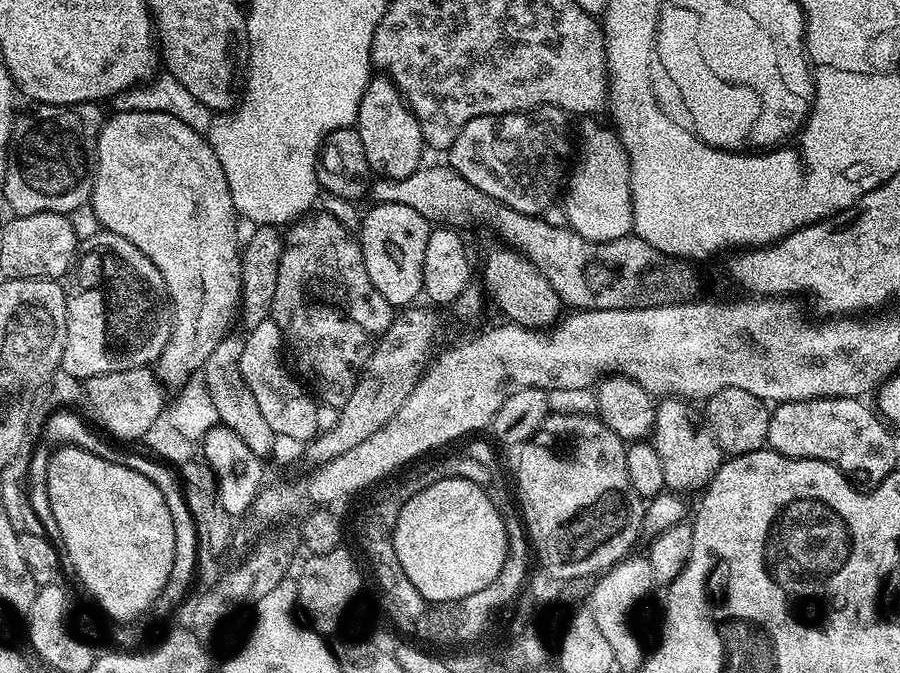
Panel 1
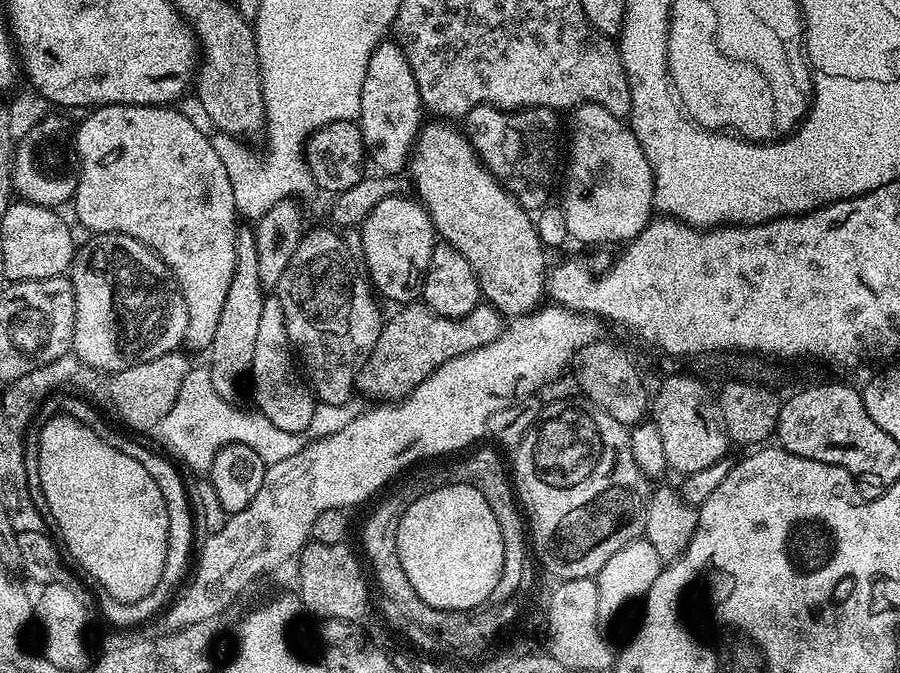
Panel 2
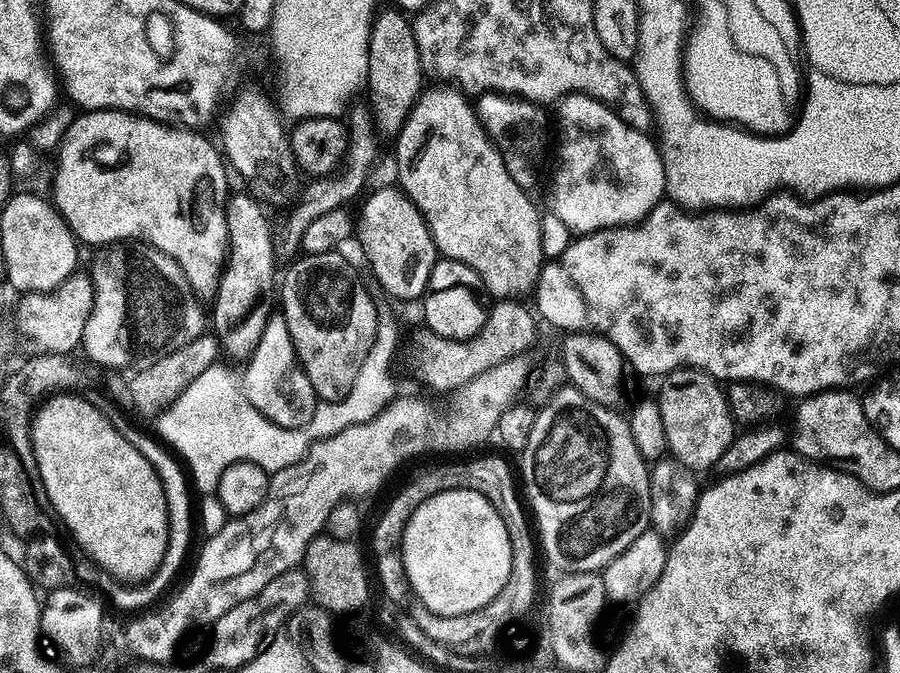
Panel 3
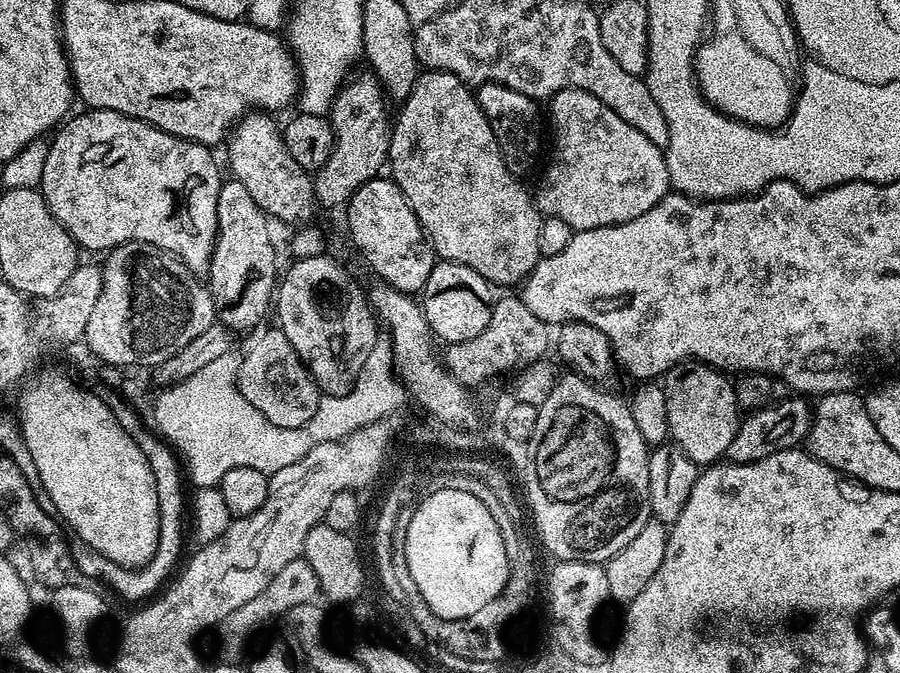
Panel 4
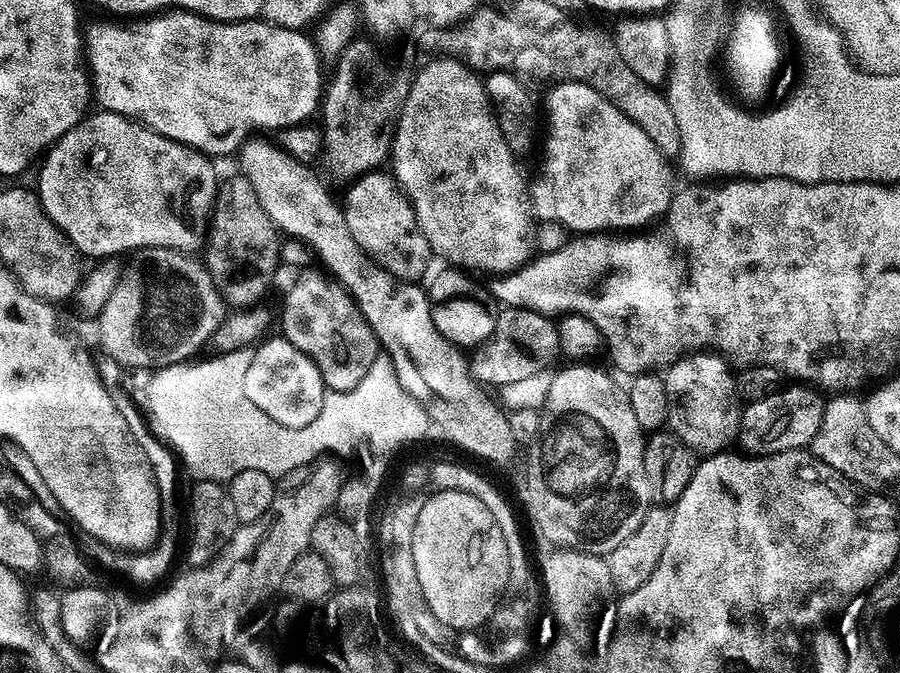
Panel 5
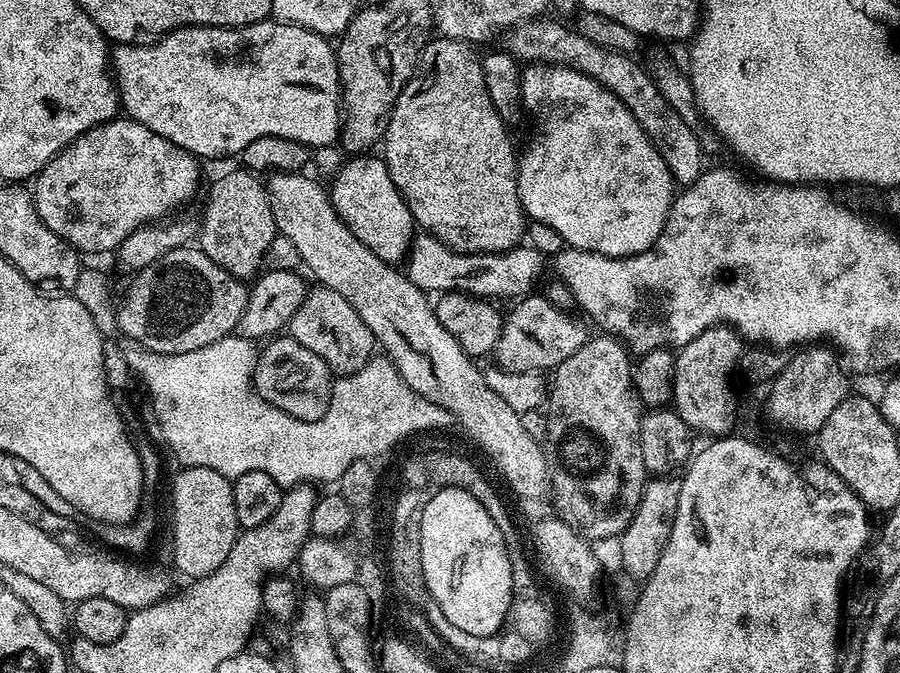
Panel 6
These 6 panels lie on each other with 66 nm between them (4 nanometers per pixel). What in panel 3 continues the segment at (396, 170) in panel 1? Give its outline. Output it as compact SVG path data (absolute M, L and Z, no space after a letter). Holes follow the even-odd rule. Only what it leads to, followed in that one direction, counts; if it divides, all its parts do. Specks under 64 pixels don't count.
M381 11L372 21L368 43L368 78L366 93L372 103L370 115L375 131L381 137L394 138L402 130L422 91L422 69L409 17L403 11Z

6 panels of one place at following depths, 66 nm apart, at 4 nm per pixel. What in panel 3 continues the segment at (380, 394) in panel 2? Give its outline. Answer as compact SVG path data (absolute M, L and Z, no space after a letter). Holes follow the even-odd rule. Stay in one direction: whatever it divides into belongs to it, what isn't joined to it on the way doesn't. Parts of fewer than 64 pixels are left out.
M513 300L493 303L494 306L488 308L488 317L482 328L476 336L471 336L465 341L444 340L441 336L425 335L425 340L420 344L421 352L416 356L417 378L425 380L430 387L437 388L438 391L444 392L443 394L448 394L461 388L490 366L527 351L526 348L534 338L538 320L531 311L528 313L520 304L523 303Z

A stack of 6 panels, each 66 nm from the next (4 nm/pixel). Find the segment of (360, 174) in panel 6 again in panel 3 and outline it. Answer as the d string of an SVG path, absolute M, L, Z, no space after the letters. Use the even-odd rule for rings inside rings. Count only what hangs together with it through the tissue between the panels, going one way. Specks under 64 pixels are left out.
M399 187L380 188L367 193L368 201L358 212L358 223L354 228L355 239L360 239L360 248L376 275L375 283L388 293L393 301L416 300L424 295L430 270L438 259L436 243L422 214L409 196Z

